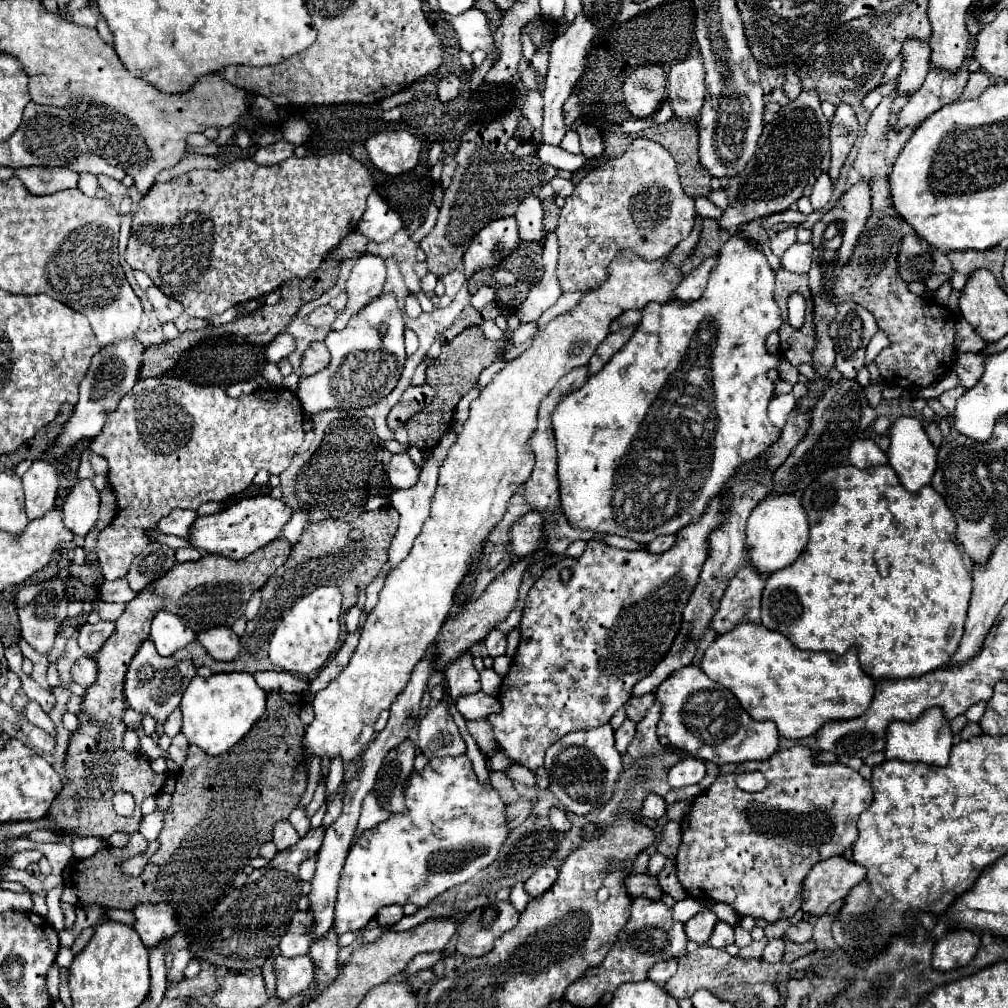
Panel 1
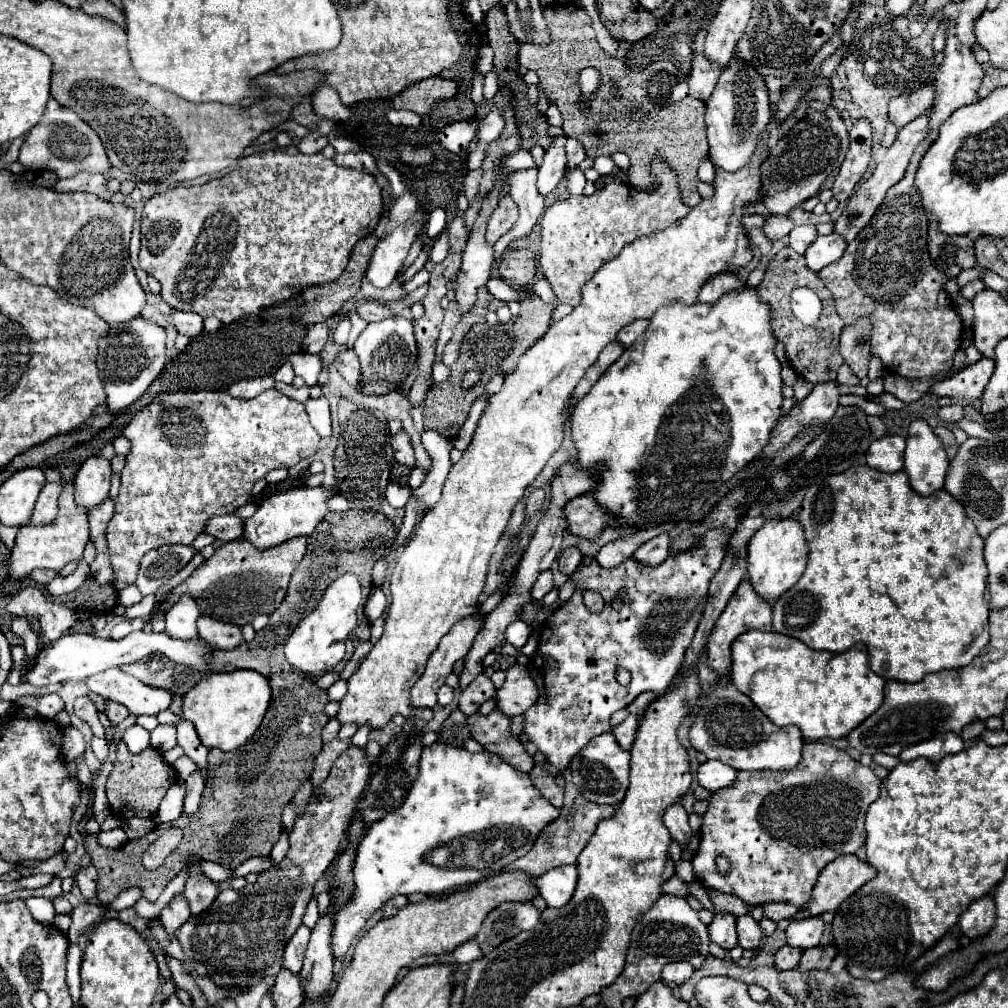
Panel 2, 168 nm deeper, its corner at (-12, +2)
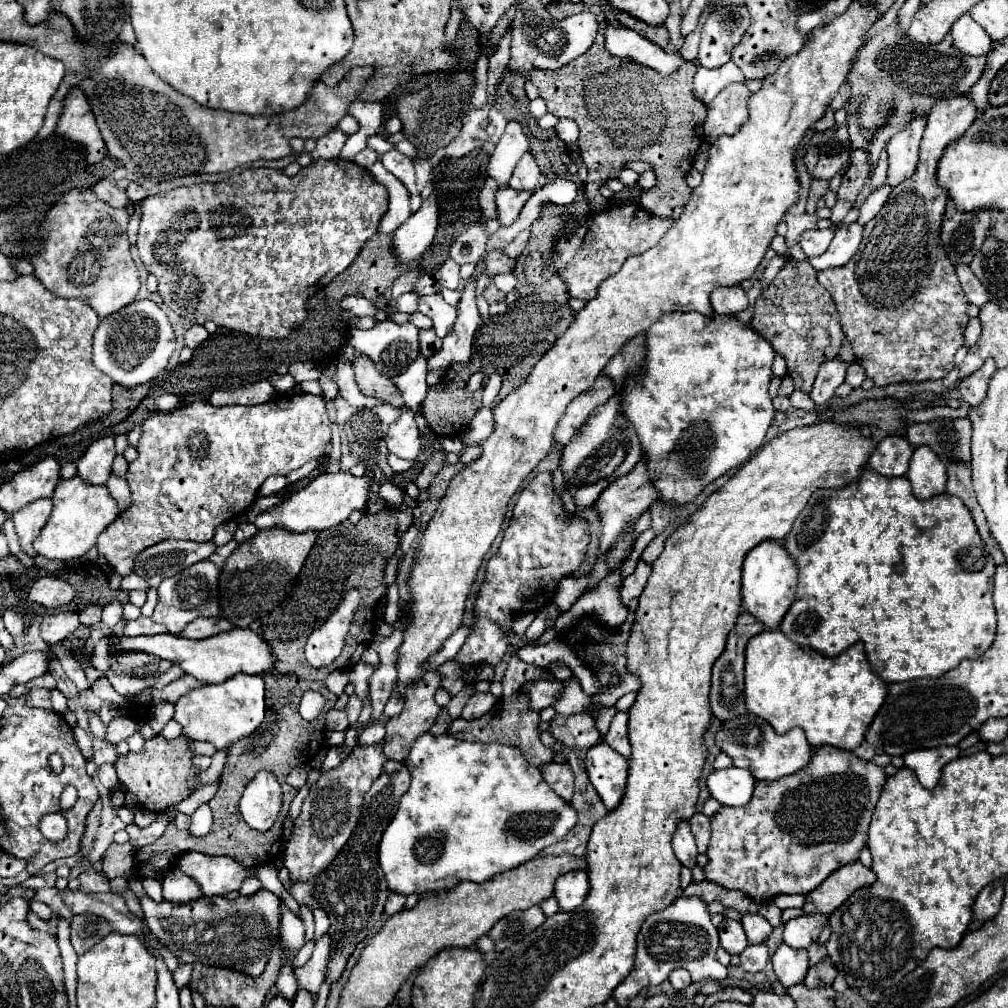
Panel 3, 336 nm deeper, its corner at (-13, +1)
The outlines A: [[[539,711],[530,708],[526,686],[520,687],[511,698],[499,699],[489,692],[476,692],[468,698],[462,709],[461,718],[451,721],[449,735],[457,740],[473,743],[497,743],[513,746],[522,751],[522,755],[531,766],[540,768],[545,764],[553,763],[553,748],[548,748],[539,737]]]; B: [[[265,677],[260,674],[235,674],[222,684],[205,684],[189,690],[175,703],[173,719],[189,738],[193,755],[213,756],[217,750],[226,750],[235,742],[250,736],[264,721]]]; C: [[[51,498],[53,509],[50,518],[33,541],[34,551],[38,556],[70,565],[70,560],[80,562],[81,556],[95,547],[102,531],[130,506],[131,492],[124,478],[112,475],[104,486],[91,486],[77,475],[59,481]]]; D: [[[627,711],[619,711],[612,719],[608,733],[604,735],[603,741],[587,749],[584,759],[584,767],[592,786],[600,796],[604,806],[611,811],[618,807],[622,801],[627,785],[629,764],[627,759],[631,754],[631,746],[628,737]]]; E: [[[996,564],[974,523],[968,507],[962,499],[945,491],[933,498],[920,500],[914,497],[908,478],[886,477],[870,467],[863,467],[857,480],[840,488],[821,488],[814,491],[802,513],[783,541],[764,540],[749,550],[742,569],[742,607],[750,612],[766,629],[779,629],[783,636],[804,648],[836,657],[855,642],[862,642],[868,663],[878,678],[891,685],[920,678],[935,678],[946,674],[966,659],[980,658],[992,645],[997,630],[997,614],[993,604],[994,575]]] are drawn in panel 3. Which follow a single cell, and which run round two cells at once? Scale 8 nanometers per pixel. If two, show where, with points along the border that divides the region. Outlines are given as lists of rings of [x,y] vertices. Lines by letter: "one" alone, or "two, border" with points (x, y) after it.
A: two, border (499, 699), (480, 717), (474, 719), (461, 717)
B: two, border (189, 741), (191, 739), (208, 741), (216, 750)
C: two, border (105, 484), (113, 498), (119, 512)
D: two, border (602, 741), (614, 750), (626, 759)
E: two, border (783, 541), (783, 545), (794, 559), (798, 575), (794, 599), (783, 614), (777, 628)

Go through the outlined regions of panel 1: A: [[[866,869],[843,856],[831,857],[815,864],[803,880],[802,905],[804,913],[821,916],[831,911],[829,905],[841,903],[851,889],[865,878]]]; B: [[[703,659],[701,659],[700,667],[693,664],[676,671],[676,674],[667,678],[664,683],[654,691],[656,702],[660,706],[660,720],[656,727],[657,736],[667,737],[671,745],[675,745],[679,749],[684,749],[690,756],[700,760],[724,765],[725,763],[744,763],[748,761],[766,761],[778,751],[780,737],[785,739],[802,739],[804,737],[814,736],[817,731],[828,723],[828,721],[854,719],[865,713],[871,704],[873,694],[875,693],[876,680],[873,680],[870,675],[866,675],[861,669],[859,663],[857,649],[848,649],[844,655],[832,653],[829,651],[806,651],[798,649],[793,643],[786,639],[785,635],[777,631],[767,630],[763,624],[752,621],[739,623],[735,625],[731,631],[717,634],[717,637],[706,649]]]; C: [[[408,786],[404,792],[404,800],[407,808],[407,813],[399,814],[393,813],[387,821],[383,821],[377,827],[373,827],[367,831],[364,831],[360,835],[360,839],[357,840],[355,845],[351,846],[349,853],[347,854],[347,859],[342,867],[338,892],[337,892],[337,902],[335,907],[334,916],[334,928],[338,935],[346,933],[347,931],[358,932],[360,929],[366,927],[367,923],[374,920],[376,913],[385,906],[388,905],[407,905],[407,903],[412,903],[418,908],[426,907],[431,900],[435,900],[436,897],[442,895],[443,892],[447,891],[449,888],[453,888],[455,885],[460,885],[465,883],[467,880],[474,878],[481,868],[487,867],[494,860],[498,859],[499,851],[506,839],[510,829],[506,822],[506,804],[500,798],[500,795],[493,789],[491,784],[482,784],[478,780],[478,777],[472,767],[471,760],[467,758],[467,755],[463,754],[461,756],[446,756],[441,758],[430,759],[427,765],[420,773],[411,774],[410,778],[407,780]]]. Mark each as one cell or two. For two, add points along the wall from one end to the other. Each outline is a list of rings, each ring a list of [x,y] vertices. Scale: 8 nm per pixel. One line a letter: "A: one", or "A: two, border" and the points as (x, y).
A: one
B: two, border (700, 667), (710, 678), (722, 684), (753, 718), (756, 720), (770, 719), (780, 736)
C: one

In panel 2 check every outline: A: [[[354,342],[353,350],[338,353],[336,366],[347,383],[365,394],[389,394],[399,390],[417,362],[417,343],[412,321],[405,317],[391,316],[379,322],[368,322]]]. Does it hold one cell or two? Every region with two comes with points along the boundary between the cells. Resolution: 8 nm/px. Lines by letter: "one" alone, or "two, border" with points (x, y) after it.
A: two, border (354, 349), (361, 367), (360, 387)

